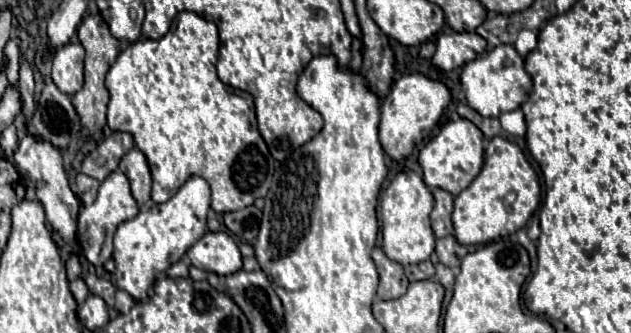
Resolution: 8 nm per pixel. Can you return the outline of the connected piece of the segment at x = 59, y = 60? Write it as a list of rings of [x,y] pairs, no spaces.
[[[67,44],[53,56],[53,82],[65,94],[75,94],[83,86],[83,58],[81,44]]]

